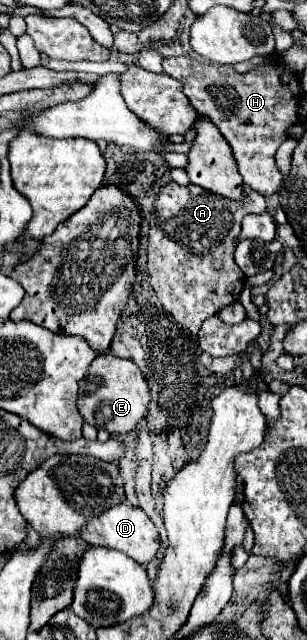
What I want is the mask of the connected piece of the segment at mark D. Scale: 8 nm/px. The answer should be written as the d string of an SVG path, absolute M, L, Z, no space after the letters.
M129 503L115 505L113 509L107 509L105 513L97 515L97 517L91 517L85 523L85 529L81 529L79 535L89 545L101 545L101 547L107 547L107 549L117 549L117 551L129 555L131 559L135 559L141 565L147 565L155 557L155 553L161 545L159 533L155 529L153 521L147 517L147 513L139 507L129 505Z

